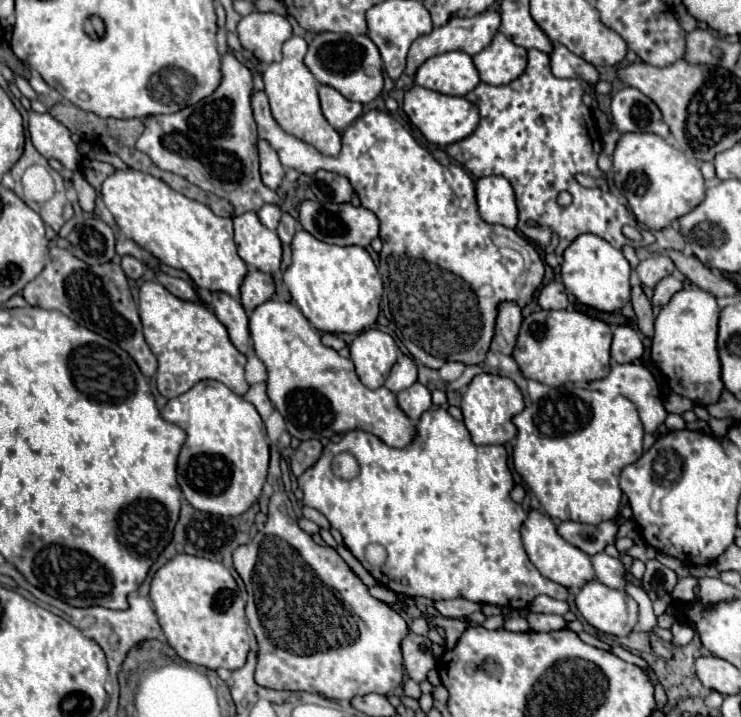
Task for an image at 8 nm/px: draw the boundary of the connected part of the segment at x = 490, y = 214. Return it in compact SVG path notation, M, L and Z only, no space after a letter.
M487 176L477 180L477 204L479 214L489 224L503 224L507 228L517 226L517 204L511 184L503 176Z

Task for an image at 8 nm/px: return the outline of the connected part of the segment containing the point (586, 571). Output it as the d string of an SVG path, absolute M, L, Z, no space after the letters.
M531 508L527 520L521 526L521 536L523 536L523 544L527 550L529 560L535 564L535 568L549 580L563 584L565 588L581 588L585 582L595 578L593 566L591 566L591 558L581 552L579 548L575 548L573 544L569 544L567 540L563 540L557 532L557 526L551 522L549 516L541 514L539 510Z

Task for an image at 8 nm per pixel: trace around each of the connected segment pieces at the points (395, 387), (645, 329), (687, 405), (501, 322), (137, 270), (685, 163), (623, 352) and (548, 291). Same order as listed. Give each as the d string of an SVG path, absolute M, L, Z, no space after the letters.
M401 354L401 356L397 358L397 364L393 366L393 370L391 370L391 374L389 374L385 386L387 386L391 392L401 392L401 390L413 386L413 384L417 382L417 378L419 378L419 370L417 370L415 360L413 360L411 356Z
M635 284L635 286L633 286L631 302L633 302L633 310L635 310L635 314L637 314L637 324L639 324L641 334L643 334L643 336L651 336L651 334L653 334L655 316L653 316L653 306L651 306L649 298L645 296L641 284Z
M669 394L669 398L665 400L665 410L671 414L685 414L687 410L693 410L693 402L689 398L677 396L677 394Z
M515 302L499 304L499 316L495 326L495 336L491 342L491 352L511 356L517 344L519 328L521 328L521 308Z
M125 256L125 258L123 258L123 262L121 262L121 268L125 270L125 274L127 274L129 278L135 278L135 280L137 280L137 278L143 274L145 264L143 264L141 260L133 258L133 256Z
M623 134L613 154L613 178L615 184L621 184L621 192L625 194L637 222L649 230L667 228L705 198L705 182L699 166L657 134Z
M617 326L613 332L613 344L611 344L611 358L619 364L633 362L641 358L643 354L643 342L641 334L629 326Z
M549 282L547 286L541 288L539 292L539 306L543 310L561 310L567 308L567 294L565 294L565 286L561 282Z

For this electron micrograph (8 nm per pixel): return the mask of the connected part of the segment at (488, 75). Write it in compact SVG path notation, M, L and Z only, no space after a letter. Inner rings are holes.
M497 32L489 46L485 46L473 62L481 74L481 80L491 86L511 84L525 72L527 64L527 50L513 44L505 34Z

